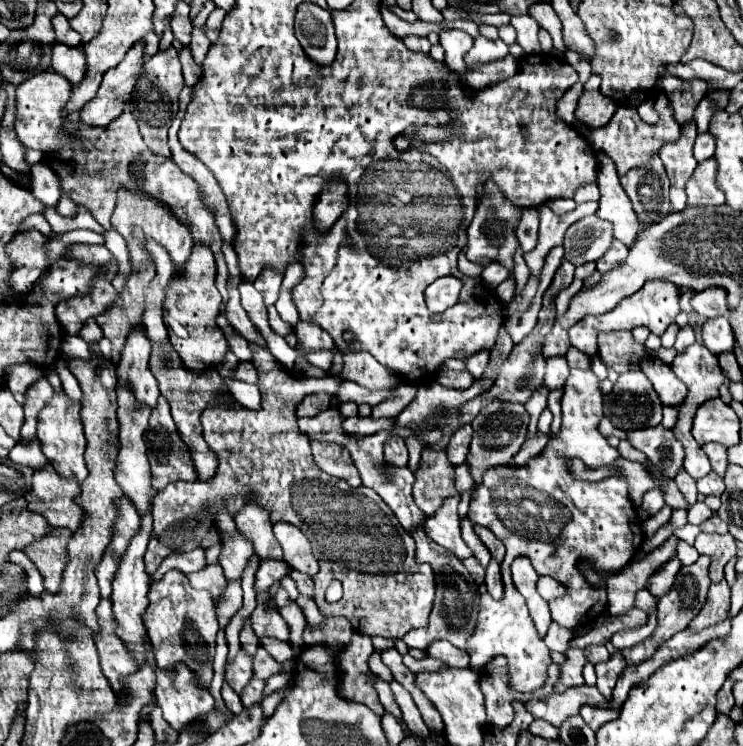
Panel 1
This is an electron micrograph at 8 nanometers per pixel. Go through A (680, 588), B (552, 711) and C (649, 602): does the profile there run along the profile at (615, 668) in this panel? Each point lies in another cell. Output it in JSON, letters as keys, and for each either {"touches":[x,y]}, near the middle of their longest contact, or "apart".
{"A":{"touches":[625,659]},"B":{"touches":[602,692]},"C":"apart"}

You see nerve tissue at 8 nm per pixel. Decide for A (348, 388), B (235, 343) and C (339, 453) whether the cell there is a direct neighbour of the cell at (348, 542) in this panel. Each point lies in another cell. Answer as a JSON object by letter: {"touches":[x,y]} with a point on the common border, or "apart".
{"A":{"touches":[337,388]},"B":{"touches":[251,351]},"C":{"touches":[316,463]}}

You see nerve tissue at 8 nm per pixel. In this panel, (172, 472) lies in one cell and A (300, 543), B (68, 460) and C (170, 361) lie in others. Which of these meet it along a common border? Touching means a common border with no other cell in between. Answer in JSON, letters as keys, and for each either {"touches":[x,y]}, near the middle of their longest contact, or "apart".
{"A":"apart","B":"apart","C":{"touches":[179,435]}}

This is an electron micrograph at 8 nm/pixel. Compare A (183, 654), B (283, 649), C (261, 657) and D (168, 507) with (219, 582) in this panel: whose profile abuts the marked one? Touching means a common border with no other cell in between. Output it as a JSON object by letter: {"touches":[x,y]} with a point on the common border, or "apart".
{"A":{"touches":[199,589]},"B":"apart","C":"apart","D":"apart"}

